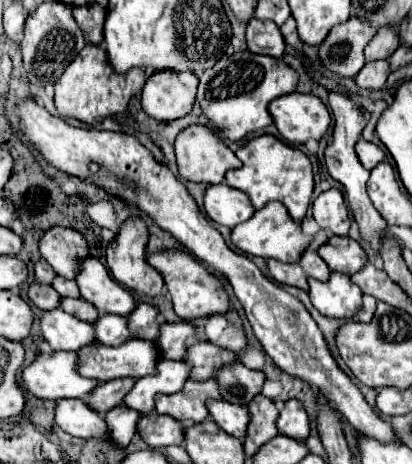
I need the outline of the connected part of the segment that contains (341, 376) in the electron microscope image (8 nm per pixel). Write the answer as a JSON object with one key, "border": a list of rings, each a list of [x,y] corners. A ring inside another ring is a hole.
{"border":[[[20,100],[16,104],[16,116],[20,132],[26,136],[30,146],[36,148],[46,158],[50,166],[74,174],[78,178],[88,178],[90,176],[88,164],[90,162],[100,164],[102,166],[100,174],[92,178],[98,186],[102,186],[108,192],[120,194],[130,204],[136,204],[162,230],[170,232],[190,254],[194,254],[206,266],[222,274],[234,288],[234,294],[240,300],[258,342],[264,346],[266,354],[276,362],[276,366],[280,366],[286,374],[296,376],[310,384],[312,388],[316,388],[330,402],[330,406],[334,406],[358,432],[368,434],[380,442],[396,440],[392,428],[376,416],[376,412],[366,404],[356,384],[338,368],[336,360],[326,348],[318,324],[312,320],[304,304],[286,290],[282,290],[278,284],[268,280],[258,270],[258,266],[244,254],[232,252],[226,246],[220,232],[198,210],[186,186],[180,180],[176,180],[176,176],[164,164],[158,164],[154,156],[134,136],[122,132],[72,128],[62,118],[48,114],[46,108],[36,100]],[[120,178],[134,180],[136,190],[120,186],[118,182]]]}

